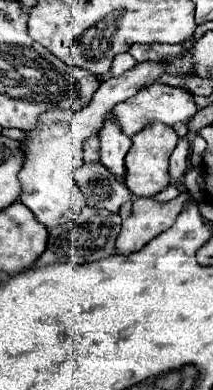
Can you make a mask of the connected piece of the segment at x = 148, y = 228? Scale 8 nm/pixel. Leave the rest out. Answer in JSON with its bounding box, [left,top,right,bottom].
[117,193,187,255]

